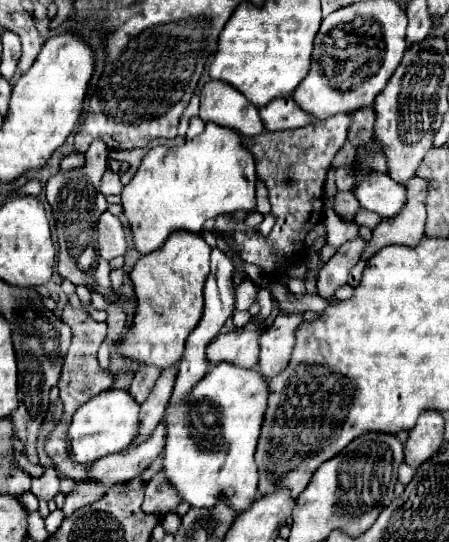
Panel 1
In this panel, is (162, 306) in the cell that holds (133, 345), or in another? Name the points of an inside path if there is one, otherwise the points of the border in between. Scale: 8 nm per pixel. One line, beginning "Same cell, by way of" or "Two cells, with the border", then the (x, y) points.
Same cell, by way of (132, 343), (166, 318)

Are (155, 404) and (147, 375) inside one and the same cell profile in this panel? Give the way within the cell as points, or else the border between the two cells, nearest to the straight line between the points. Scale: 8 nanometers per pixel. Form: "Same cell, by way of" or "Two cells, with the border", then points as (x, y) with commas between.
Two cells, with the border (141, 403), (144, 403), (146, 401), (146, 398), (148, 398), (150, 392), (154, 389), (154, 386), (156, 385), (158, 378), (160, 377), (161, 371)

